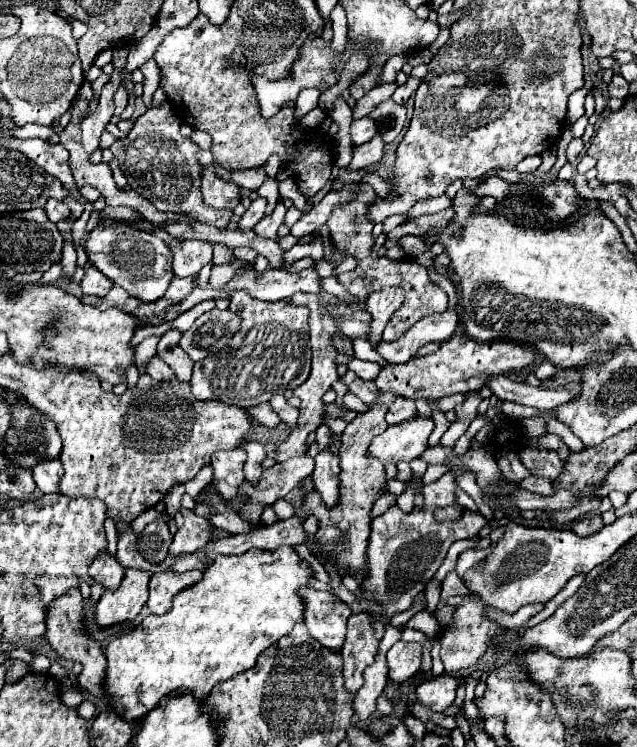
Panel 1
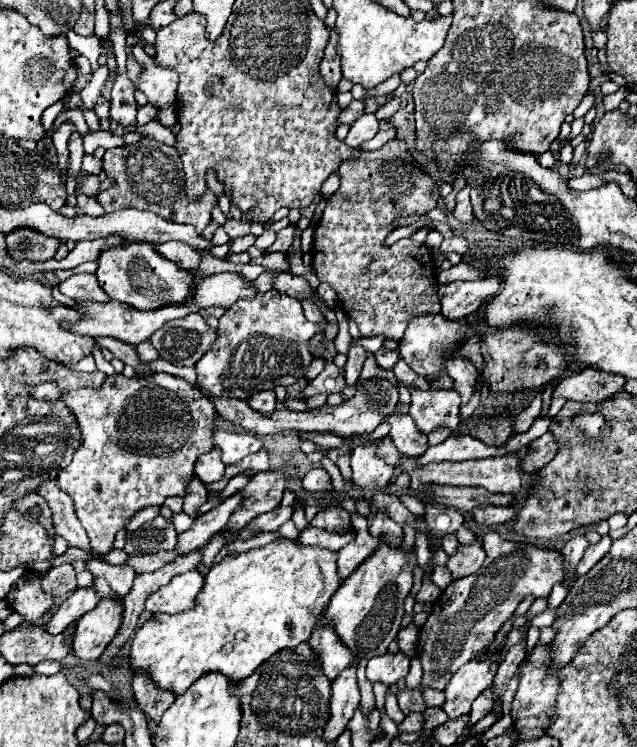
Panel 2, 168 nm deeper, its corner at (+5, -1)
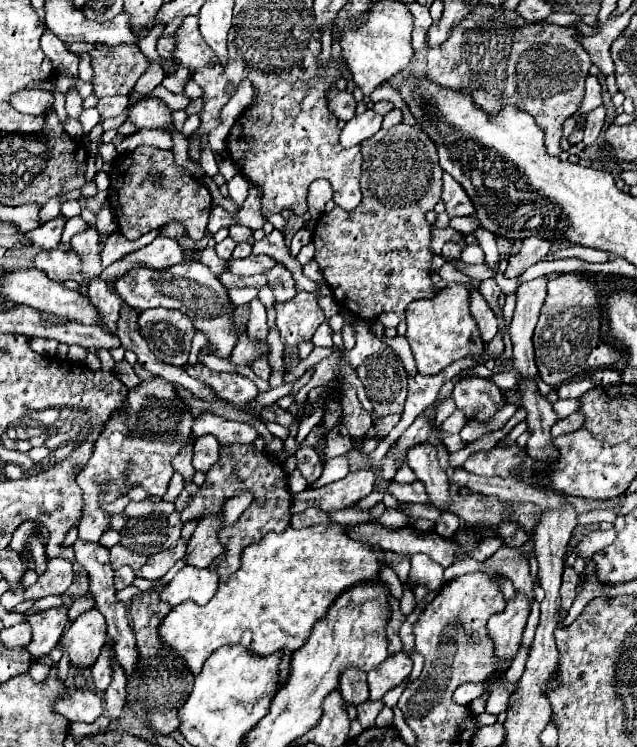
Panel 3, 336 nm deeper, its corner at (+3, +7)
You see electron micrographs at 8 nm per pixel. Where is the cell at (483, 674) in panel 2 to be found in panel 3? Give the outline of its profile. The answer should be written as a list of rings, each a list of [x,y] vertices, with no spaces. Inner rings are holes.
[[[516,592],[516,598],[508,602],[504,612],[494,614],[488,620],[488,636],[494,644],[496,660],[512,662],[516,658],[526,620],[528,620],[528,598],[520,592]]]

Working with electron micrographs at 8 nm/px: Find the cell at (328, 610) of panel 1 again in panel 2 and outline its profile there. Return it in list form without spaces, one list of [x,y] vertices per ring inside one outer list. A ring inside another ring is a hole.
[[[316,626],[312,630],[308,644],[314,650],[318,650],[318,656],[322,658],[322,672],[330,682],[334,682],[342,670],[350,668],[356,662],[352,652],[348,652],[348,648],[344,648],[344,644],[336,640],[336,634],[332,634],[332,628],[328,630],[328,628]]]

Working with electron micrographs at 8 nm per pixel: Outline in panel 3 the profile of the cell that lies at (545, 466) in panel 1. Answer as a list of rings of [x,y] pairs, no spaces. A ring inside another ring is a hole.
[[[576,412],[576,414],[572,414],[564,420],[558,420],[552,428],[552,436],[562,436],[566,432],[576,432],[578,428],[582,428],[582,424],[584,424],[584,416],[580,412]]]

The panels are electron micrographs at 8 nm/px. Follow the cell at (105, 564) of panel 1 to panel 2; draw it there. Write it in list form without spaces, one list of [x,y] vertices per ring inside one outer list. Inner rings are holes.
[[[78,588],[72,592],[72,596],[68,596],[60,608],[54,612],[52,620],[46,624],[46,632],[56,636],[62,634],[72,622],[76,622],[80,616],[84,616],[86,612],[90,612],[92,608],[96,608],[96,604],[100,602],[100,598],[96,596],[96,592]]]

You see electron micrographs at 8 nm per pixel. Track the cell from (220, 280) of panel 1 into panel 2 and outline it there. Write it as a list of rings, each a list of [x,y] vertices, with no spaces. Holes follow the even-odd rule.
[[[274,252],[274,254],[268,254],[268,256],[260,256],[260,258],[252,258],[252,264],[260,264],[268,270],[290,270],[290,264],[286,260],[286,252]]]

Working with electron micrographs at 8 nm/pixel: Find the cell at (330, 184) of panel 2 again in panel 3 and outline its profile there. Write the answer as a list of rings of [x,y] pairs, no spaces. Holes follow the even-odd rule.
[[[314,180],[308,192],[308,210],[312,220],[318,220],[324,212],[324,204],[332,198],[332,184],[328,180]]]

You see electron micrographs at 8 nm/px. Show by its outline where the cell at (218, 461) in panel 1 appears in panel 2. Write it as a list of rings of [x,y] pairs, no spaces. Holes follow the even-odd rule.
[[[212,448],[210,452],[198,456],[194,464],[194,474],[198,474],[204,484],[212,484],[224,476],[224,468],[226,466],[220,460],[220,448]]]

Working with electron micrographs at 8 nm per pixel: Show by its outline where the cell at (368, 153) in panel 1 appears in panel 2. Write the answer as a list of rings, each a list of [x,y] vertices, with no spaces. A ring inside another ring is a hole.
[[[380,120],[380,130],[378,130],[378,134],[376,134],[372,140],[364,142],[360,148],[362,148],[362,150],[378,150],[378,148],[382,148],[388,140],[392,140],[394,136],[396,136],[394,124],[392,124],[390,120]]]

